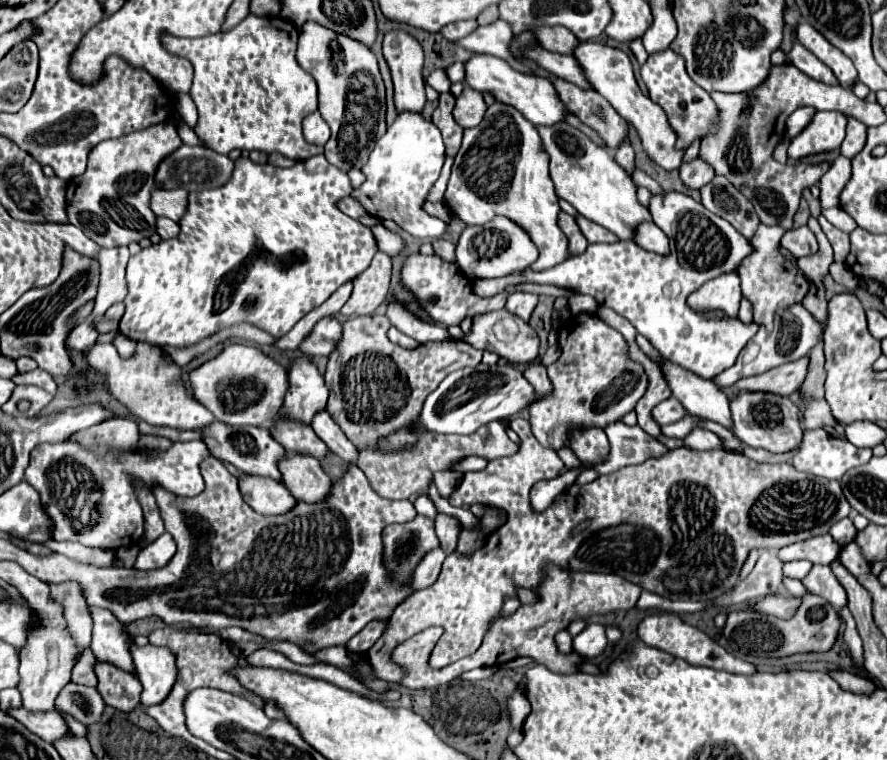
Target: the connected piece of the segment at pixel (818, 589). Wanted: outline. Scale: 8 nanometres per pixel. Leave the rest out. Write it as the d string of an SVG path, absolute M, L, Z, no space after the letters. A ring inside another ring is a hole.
M813 565L811 573L801 583L807 587L809 593L815 593L815 595L827 599L837 613L847 605L845 589L835 579L833 571L829 567L825 567L825 565Z

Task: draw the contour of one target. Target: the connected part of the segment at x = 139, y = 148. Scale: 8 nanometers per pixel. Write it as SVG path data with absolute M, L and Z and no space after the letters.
M172 120L153 125L151 129L143 129L139 133L131 133L127 137L99 143L89 157L87 171L69 181L69 187L67 187L69 223L79 227L91 241L95 241L101 247L121 247L121 245L129 245L131 241L141 241L143 237L151 237L155 233L155 215L149 209L149 199L155 185L155 173L159 163L167 155L175 153L179 145L183 145L183 141Z

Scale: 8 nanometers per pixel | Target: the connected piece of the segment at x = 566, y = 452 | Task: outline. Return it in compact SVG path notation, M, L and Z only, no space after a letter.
M569 447L561 449L561 451L559 451L559 457L561 457L561 461L565 463L565 467L567 467L569 471L573 471L573 469L581 469L581 467L583 467L583 463L577 459L577 455L575 455Z

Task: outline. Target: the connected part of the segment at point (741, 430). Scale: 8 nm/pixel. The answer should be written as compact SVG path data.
M739 391L735 399L731 399L731 417L733 417L733 431L735 435L751 447L763 447L771 453L785 453L795 449L803 439L803 429L799 423L799 409L797 405L783 395L775 393L751 393Z

